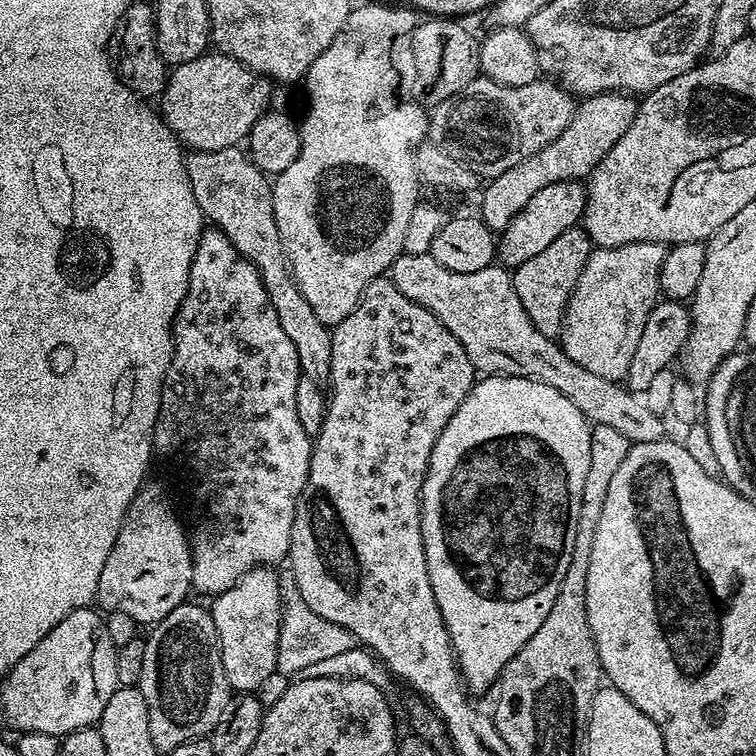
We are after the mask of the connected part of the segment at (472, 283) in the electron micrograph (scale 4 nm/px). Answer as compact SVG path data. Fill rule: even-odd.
M404 252L392 263L390 279L410 302L418 302L418 306L430 310L430 314L462 342L462 350L466 350L466 358L470 358L477 373L530 378L554 386L554 390L566 394L593 425L611 426L632 444L654 442L665 435L665 421L654 414L639 395L628 391L623 383L598 378L598 374L590 374L586 366L578 366L553 337L542 334L542 330L530 322L530 314L526 314L522 302L518 302L509 269L493 266L462 274L446 270L442 262L427 252Z

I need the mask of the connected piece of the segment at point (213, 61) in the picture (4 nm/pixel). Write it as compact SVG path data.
M212 50L185 64L177 64L171 69L158 108L163 115L164 123L185 149L205 152L234 148L247 141L248 132L254 126L254 122L258 122L263 112L269 111L271 104L268 103L272 100L272 88L274 88L273 81L268 77L260 76L242 62Z

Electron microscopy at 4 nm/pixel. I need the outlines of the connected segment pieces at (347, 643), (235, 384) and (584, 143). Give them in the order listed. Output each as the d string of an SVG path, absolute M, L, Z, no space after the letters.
M290 576L281 579L281 613L278 638L278 658L276 671L289 676L299 675L308 666L314 666L323 659L342 654L358 646L356 636L350 634L345 627L321 618L306 606L306 602L297 593L296 584Z
M215 226L205 227L200 233L200 241L194 254L194 262L188 275L188 293L178 306L176 316L172 320L172 361L162 386L162 398L156 424L152 428L152 446L157 457L169 460L176 468L188 472L189 482L188 504L196 515L196 529L188 532L188 544L192 548L192 588L200 591L207 598L215 598L234 586L242 576L250 570L265 566L276 566L276 563L287 561L290 550L290 534L294 526L296 504L300 501L302 490L306 486L306 478L310 470L313 437L302 430L302 422L298 422L298 410L294 410L294 394L300 381L298 353L294 351L294 342L282 330L282 322L278 322L278 314L274 314L274 306L262 286L262 278L258 270L246 257L236 249Z
M599 92L593 96L583 97L577 103L570 122L566 122L566 130L554 138L538 154L530 154L530 158L522 158L518 166L510 166L502 174L491 177L483 185L484 197L480 200L478 215L486 227L493 233L503 232L506 225L538 194L545 186L551 186L554 182L566 182L567 180L583 181L606 158L610 152L610 146L622 138L622 134L630 128L630 122L636 117L638 100L635 95L626 92Z

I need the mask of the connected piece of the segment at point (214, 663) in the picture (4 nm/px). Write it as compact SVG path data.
M185 602L179 604L166 618L151 625L149 636L144 645L146 655L142 661L142 678L138 685L142 698L146 698L146 710L150 718L150 738L161 754L174 750L174 746L182 746L182 742L199 740L207 737L214 730L218 718L222 718L222 710L226 706L230 689L226 682L226 670L222 670L218 630L214 626L214 618L207 607Z

